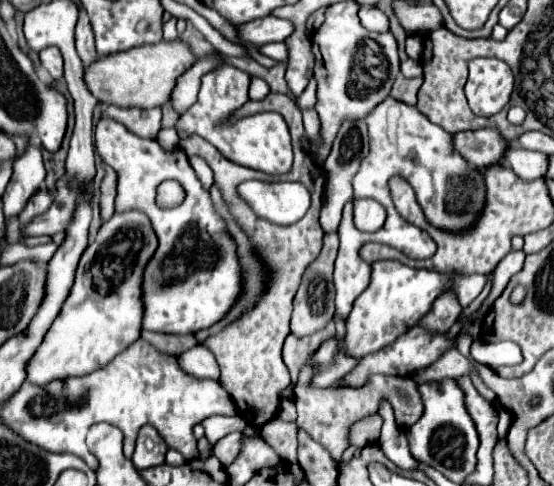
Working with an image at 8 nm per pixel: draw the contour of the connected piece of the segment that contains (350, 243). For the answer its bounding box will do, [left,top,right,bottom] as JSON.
[334,204,376,318]

